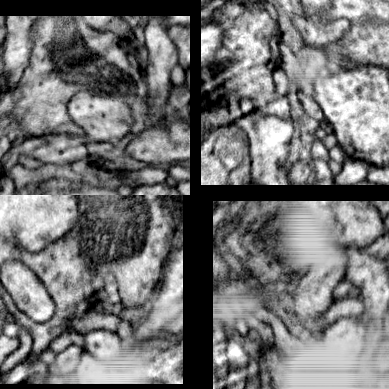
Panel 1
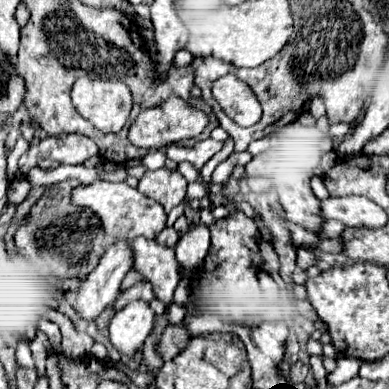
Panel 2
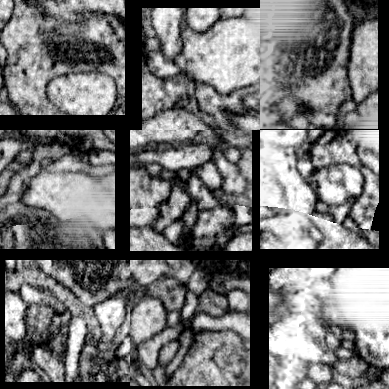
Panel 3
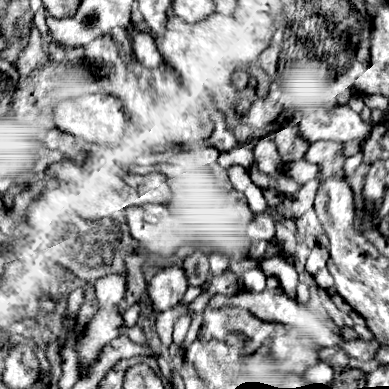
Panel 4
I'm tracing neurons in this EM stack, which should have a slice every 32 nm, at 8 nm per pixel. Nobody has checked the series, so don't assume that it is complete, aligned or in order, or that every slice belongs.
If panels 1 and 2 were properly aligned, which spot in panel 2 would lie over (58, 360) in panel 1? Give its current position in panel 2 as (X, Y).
(256, 161)

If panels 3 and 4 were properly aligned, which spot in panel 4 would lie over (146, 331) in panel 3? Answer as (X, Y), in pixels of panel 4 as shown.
(163, 303)

